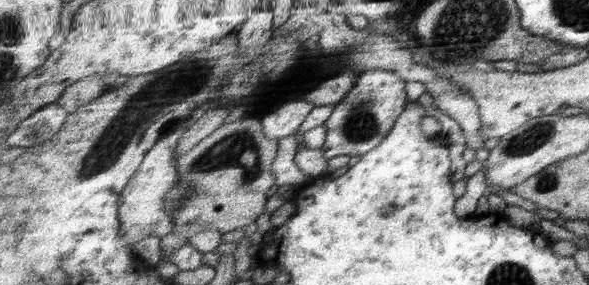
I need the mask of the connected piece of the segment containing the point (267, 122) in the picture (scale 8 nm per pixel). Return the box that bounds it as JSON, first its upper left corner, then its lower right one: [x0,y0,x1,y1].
[261,98,316,143]

